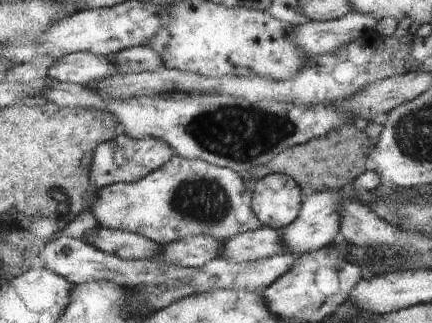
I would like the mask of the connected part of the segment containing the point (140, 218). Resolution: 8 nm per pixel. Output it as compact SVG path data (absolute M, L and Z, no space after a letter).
M177 154L140 182L115 182L96 190L96 195L90 209L98 217L101 226L141 234L160 246L191 236L207 236L224 242L240 233L263 227L255 213L251 213L251 189L243 183L241 177L237 177L235 170L214 166L203 160L190 160Z

